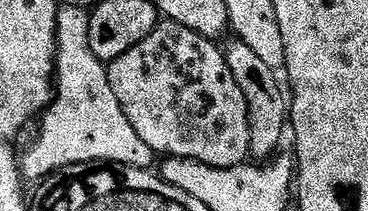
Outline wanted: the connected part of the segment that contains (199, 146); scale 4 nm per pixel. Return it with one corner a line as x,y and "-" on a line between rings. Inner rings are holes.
161,21
146,41
138,41
122,57
107,64
110,89
114,89
118,105
122,105
130,125
134,125
134,133
154,153
173,159
197,159
211,167
239,167
249,158
248,106
224,60
223,50
216,46
213,40
186,29
186,25

